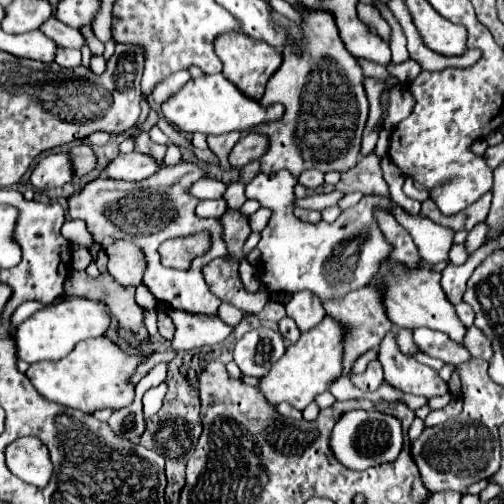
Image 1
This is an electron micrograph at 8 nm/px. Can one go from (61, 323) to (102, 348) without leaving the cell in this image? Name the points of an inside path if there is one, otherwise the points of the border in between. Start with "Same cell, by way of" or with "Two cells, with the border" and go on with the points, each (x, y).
Two cells, with the border (31, 365), (43, 360), (55, 361), (63, 359), (79, 342), (89, 338), (104, 336)

